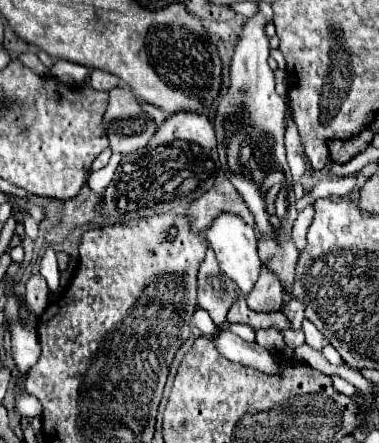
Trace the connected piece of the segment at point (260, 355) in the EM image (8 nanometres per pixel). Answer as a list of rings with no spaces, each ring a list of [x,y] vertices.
[[[221,330],[213,342],[215,342],[215,348],[231,362],[257,368],[265,374],[281,374],[283,372],[277,354],[261,348],[259,344],[247,344],[237,334],[233,334],[229,330]]]

